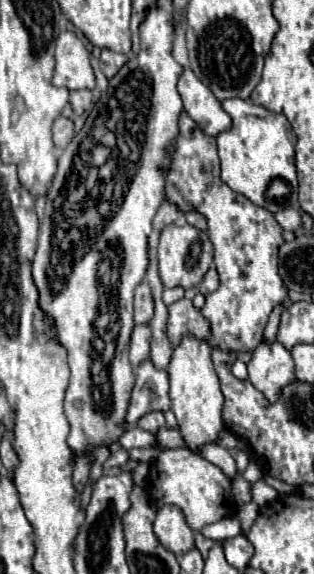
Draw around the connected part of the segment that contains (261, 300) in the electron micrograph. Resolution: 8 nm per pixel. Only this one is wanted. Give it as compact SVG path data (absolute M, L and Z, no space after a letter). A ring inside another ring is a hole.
M186 113L180 115L176 151L172 157L170 171L166 173L166 197L176 203L182 211L198 209L208 219L208 235L214 245L214 263L220 275L220 287L214 293L206 295L206 303L200 309L204 319L208 319L210 323L210 343L226 353L252 353L262 341L262 333L272 309L288 301L288 291L278 275L278 247L284 243L282 227L276 223L274 215L268 209L250 203L244 195L232 191L226 183L222 183L216 139L198 131L198 125Z

